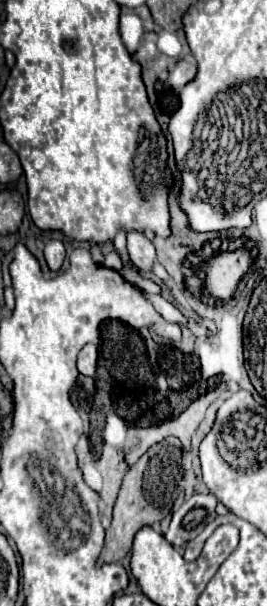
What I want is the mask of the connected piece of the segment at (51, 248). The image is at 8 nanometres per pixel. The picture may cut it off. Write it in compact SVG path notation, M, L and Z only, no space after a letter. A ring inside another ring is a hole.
M52 239L46 249L44 249L44 257L48 261L48 267L52 271L58 271L64 263L64 257L66 257L66 249L64 249L64 243L58 241L58 239Z

